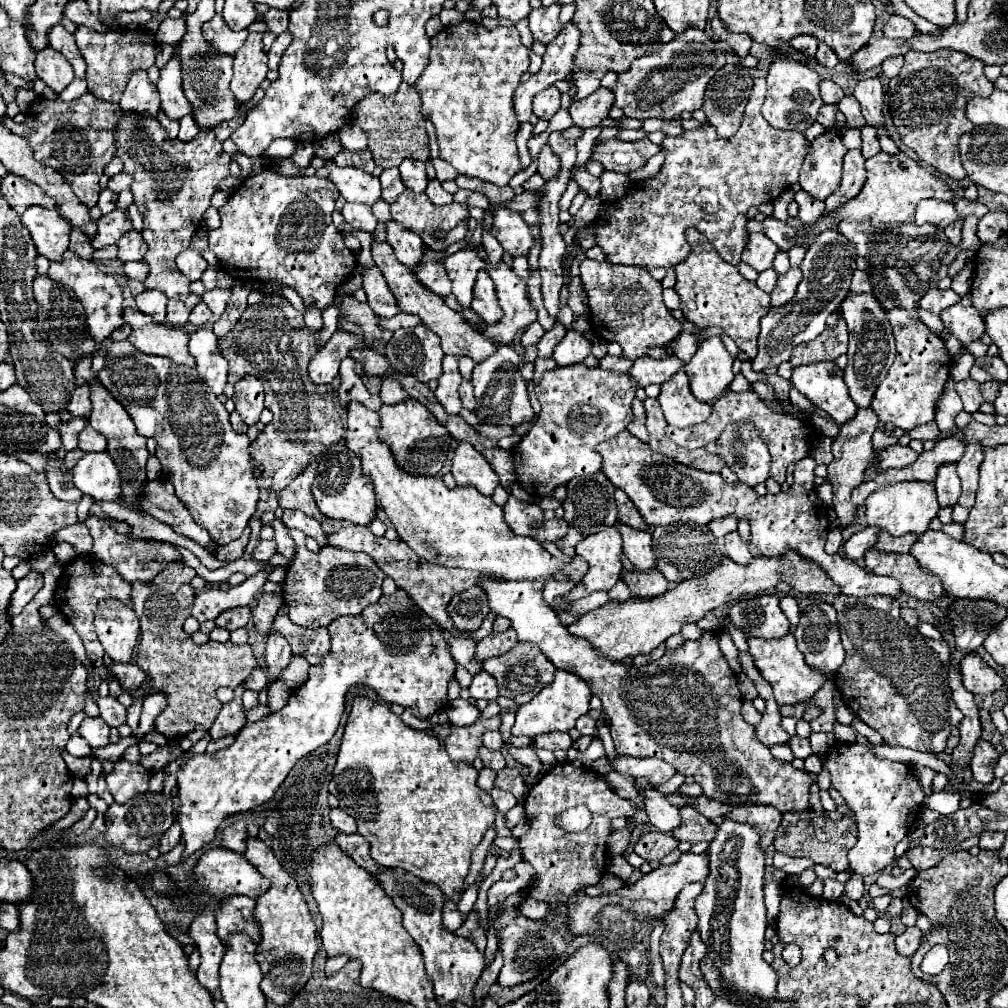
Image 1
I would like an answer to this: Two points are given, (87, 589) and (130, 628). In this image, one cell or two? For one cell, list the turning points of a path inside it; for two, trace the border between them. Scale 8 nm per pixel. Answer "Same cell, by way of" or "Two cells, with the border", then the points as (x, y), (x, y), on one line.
Two cells, with the border (105, 653), (94, 625), (98, 603), (104, 599), (116, 598), (123, 601), (126, 605), (133, 606)

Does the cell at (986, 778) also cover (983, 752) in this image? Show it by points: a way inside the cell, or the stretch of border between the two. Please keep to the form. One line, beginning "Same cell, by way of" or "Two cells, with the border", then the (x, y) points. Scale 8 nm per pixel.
Same cell, by way of (974, 767)

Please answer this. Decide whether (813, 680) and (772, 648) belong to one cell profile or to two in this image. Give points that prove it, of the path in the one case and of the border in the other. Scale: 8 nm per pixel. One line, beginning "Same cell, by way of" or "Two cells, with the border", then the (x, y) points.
Same cell, by way of (788, 674)

